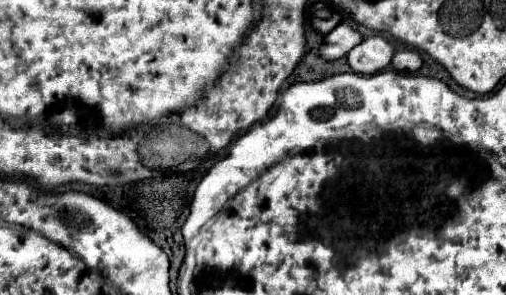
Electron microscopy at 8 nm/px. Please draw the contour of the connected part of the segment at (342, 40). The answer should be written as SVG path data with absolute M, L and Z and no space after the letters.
M339 23L329 35L325 35L325 43L321 45L319 53L323 59L341 59L345 57L355 45L359 45L363 41L363 35L359 31L355 31L349 23Z

